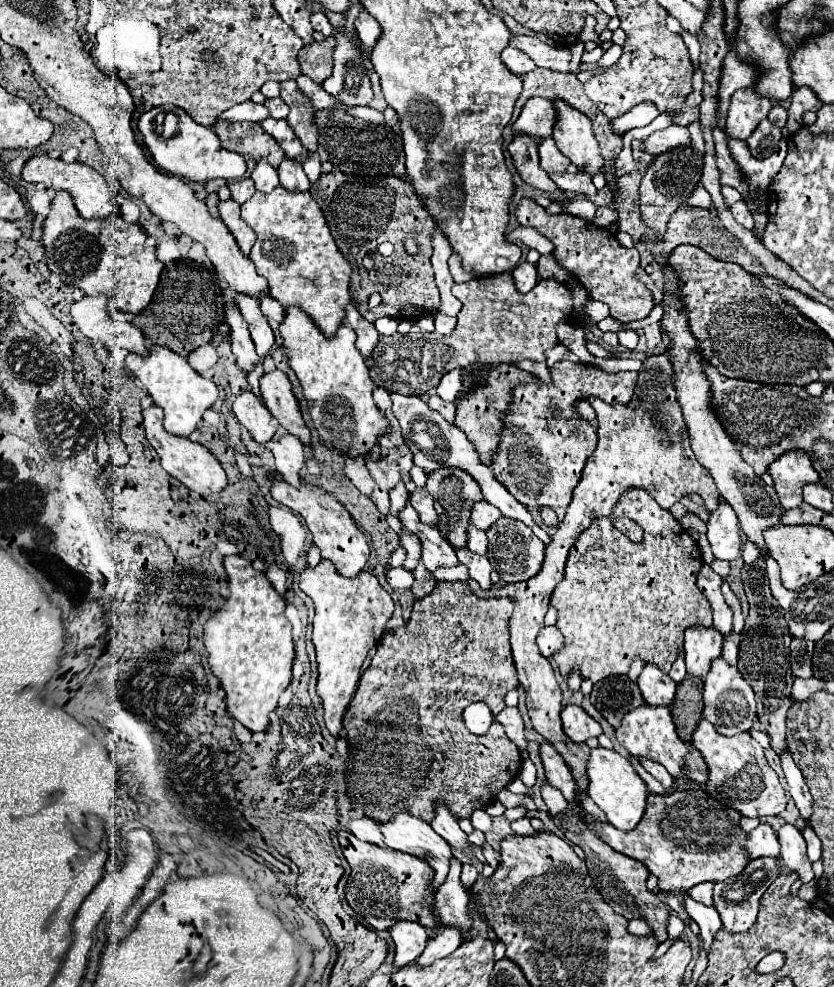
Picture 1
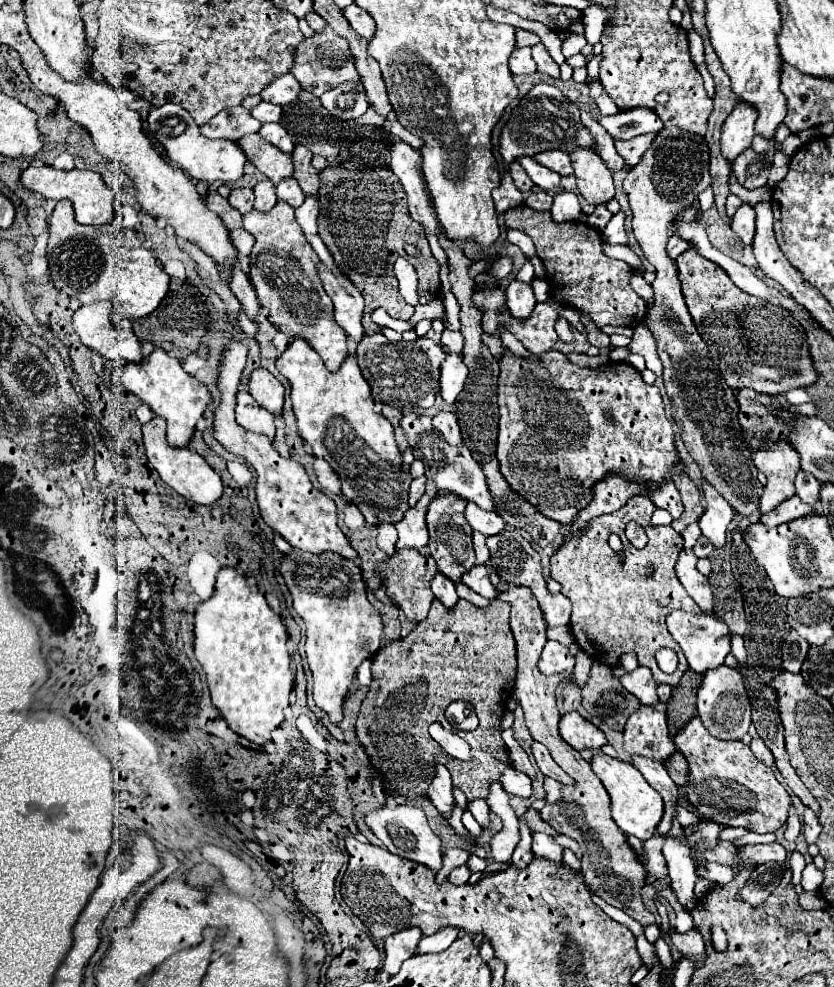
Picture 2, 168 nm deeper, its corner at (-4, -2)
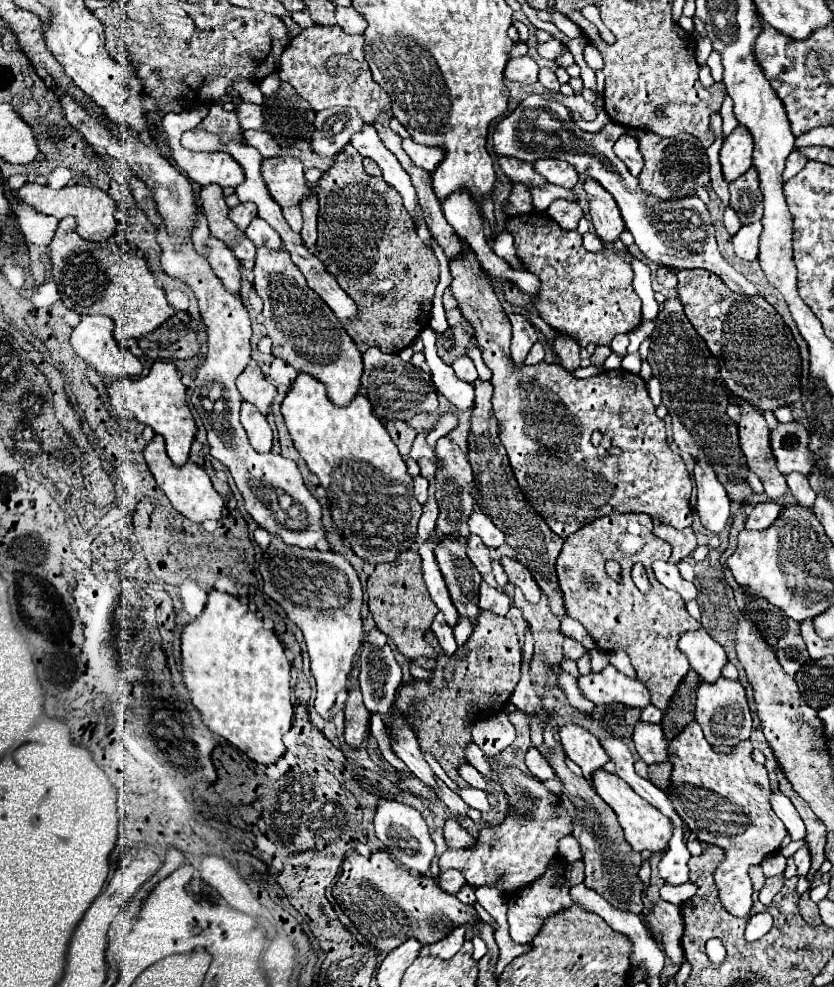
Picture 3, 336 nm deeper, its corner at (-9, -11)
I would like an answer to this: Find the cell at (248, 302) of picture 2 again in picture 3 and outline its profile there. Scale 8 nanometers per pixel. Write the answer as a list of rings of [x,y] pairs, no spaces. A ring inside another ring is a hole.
[[[210,238],[208,246],[210,246],[208,248],[208,262],[210,262],[214,274],[222,280],[226,290],[232,290],[232,294],[240,296],[242,278],[240,278],[238,258],[232,254],[232,250],[228,250],[226,244],[222,244],[216,238]]]

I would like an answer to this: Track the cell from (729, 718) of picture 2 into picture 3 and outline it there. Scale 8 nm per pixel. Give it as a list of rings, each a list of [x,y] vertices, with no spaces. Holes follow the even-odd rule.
[[[718,678],[712,684],[702,682],[696,690],[696,722],[702,726],[704,736],[712,746],[736,746],[742,740],[748,740],[752,734],[752,716],[740,680]]]

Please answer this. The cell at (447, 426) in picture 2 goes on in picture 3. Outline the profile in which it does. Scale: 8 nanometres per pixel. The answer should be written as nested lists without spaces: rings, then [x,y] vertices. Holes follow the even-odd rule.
[[[442,436],[436,444],[436,452],[438,456],[444,460],[444,470],[440,470],[436,474],[436,500],[440,506],[440,516],[438,516],[438,528],[444,534],[452,534],[452,536],[468,536],[468,518],[474,510],[474,498],[468,490],[468,484],[474,482],[472,478],[472,468],[470,462],[466,458],[466,454],[460,450],[460,446],[450,440],[448,436]]]

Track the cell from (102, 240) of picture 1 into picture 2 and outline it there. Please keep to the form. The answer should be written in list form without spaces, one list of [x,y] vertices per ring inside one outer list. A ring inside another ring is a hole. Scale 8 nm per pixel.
[[[59,201],[49,219],[47,259],[51,279],[57,289],[75,297],[81,305],[93,301],[111,301],[113,313],[121,319],[141,319],[153,313],[169,291],[169,275],[141,245],[133,229],[119,229],[113,223],[103,227],[85,227],[73,219],[71,201]]]

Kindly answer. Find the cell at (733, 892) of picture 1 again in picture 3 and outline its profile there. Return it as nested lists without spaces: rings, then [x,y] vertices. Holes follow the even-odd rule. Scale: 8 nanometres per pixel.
[[[772,876],[772,878],[766,878],[766,884],[764,884],[764,888],[760,890],[760,902],[764,904],[764,906],[768,906],[770,902],[772,902],[772,898],[782,890],[782,886],[784,886],[784,876]]]

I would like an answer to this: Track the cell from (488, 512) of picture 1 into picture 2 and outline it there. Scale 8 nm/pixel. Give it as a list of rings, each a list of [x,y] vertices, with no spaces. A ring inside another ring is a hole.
[[[467,503],[467,507],[465,507],[465,519],[471,525],[471,529],[475,529],[487,537],[499,533],[505,527],[505,521],[495,511],[485,511],[471,503]]]

